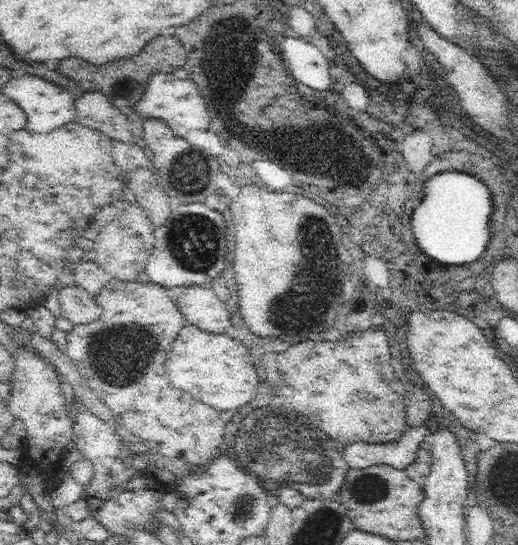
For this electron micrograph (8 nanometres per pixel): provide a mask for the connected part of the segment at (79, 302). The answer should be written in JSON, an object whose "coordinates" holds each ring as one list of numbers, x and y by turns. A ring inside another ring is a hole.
{"coordinates":[[72,284,59,290,60,315,76,324,87,324,96,320,104,310,96,303,94,295,84,288]]}

